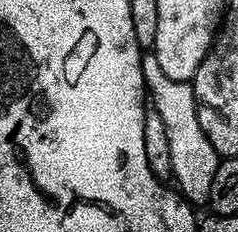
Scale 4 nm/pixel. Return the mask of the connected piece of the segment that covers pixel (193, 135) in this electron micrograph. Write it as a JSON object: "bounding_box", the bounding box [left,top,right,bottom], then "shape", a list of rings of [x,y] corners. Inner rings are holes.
{"bounding_box":[140,54,221,205],"shape":[[[154,54],[145,55],[140,65],[144,71],[144,86],[150,97],[151,111],[159,114],[162,117],[162,123],[166,125],[175,183],[180,183],[179,191],[183,193],[189,204],[207,205],[210,182],[214,182],[214,170],[220,164],[221,157],[217,156],[214,146],[210,146],[210,138],[206,138],[202,130],[202,122],[198,122],[196,92],[189,81],[166,78]]]}

